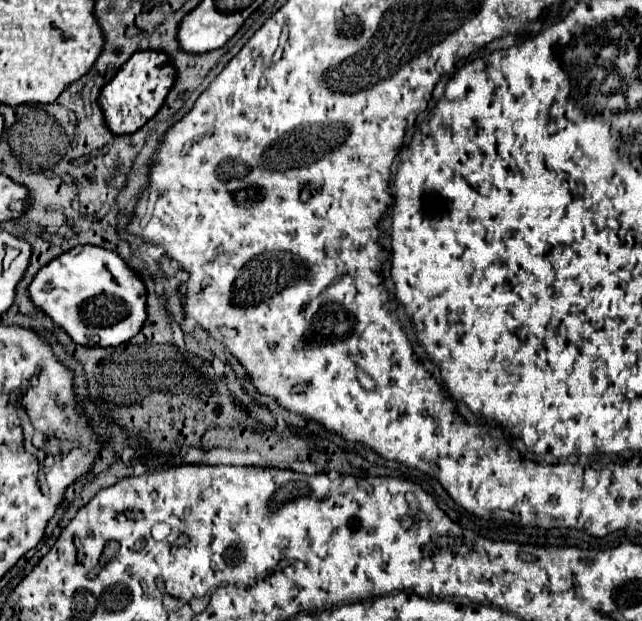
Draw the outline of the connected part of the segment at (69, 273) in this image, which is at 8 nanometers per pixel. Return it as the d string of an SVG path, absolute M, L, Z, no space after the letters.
M76 246L48 266L30 284L32 302L62 326L76 344L118 346L140 332L146 320L146 286L116 250Z

